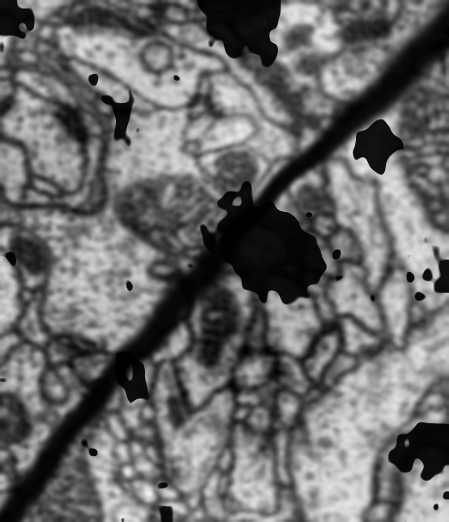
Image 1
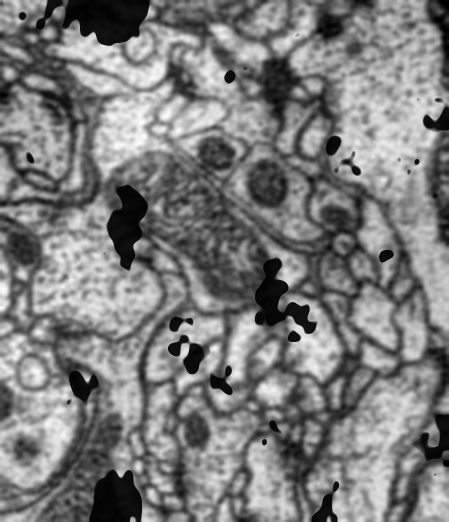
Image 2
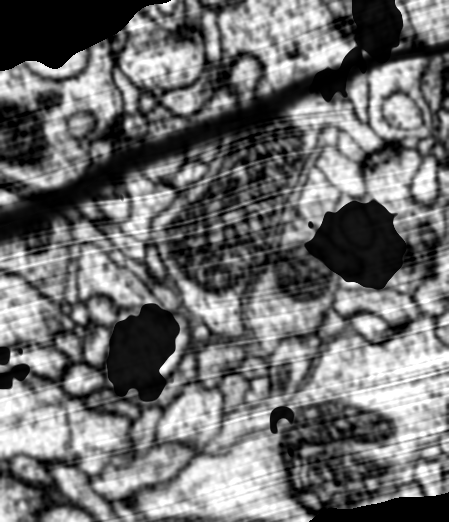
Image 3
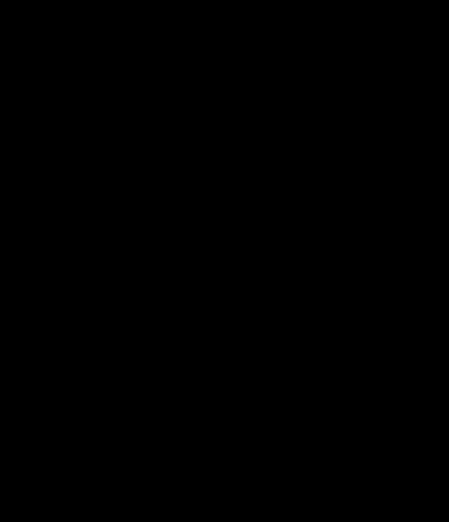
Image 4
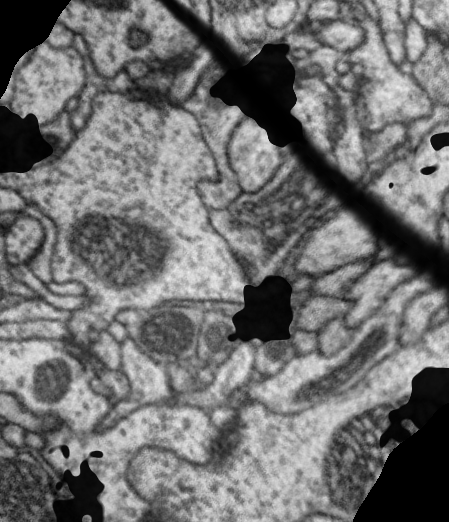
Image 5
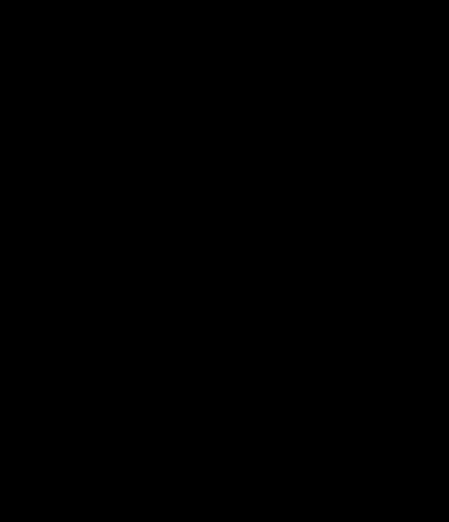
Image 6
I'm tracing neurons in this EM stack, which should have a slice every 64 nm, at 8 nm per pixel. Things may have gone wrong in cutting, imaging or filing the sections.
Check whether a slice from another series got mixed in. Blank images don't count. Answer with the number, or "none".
none

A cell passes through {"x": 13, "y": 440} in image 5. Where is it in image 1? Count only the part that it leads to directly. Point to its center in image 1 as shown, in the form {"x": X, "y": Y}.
{"x": 175, "y": 14}

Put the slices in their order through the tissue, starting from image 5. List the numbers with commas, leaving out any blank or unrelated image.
5, 1, 2, 3

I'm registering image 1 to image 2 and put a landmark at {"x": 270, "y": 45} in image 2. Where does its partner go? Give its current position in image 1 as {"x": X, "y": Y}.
{"x": 296, "y": 68}

